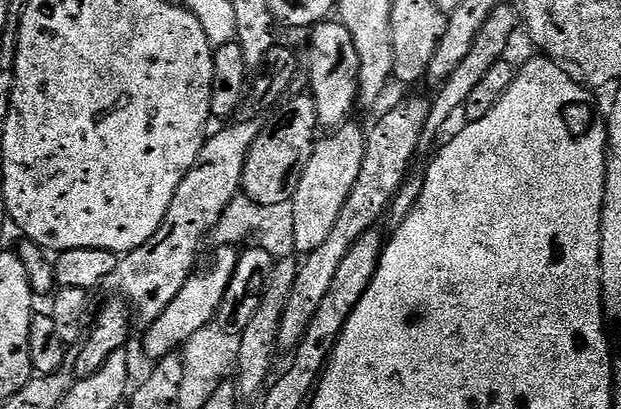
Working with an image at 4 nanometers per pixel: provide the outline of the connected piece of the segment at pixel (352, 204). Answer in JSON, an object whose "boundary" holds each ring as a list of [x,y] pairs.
{"boundary":[[[415,96],[412,100],[403,100],[396,108],[389,109],[371,129],[366,129],[367,141],[361,174],[357,174],[357,182],[353,182],[353,190],[349,190],[349,198],[345,198],[345,206],[341,206],[341,214],[337,222],[333,222],[329,238],[325,238],[325,242],[321,242],[317,250],[306,253],[299,264],[293,290],[289,290],[289,302],[285,302],[285,314],[281,314],[277,343],[280,349],[298,348],[305,330],[309,330],[309,322],[313,322],[313,314],[317,314],[317,306],[321,306],[325,294],[329,294],[329,286],[333,286],[337,266],[341,266],[341,261],[345,259],[345,254],[349,254],[353,242],[357,242],[357,238],[361,238],[361,234],[365,234],[370,228],[376,227],[380,223],[378,220],[384,219],[391,200],[412,167],[411,159],[423,140],[430,109],[430,99],[422,100]]]}

